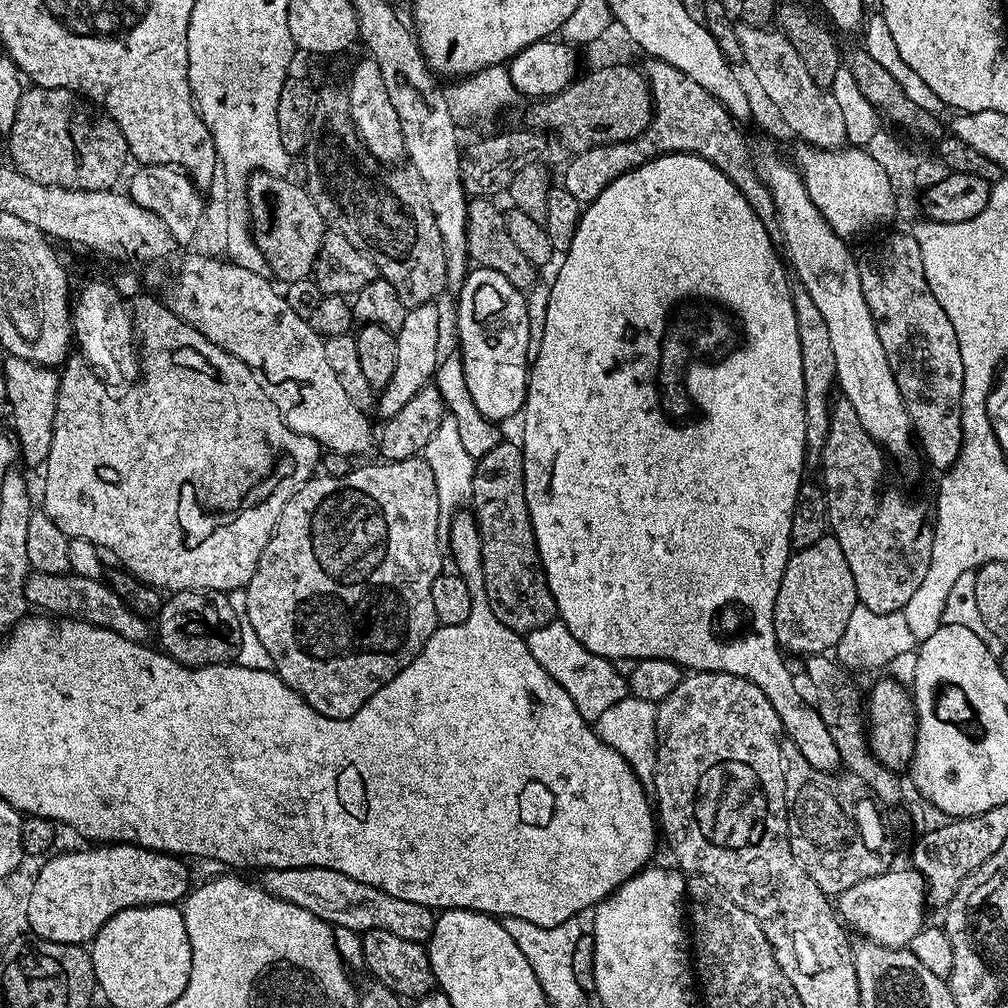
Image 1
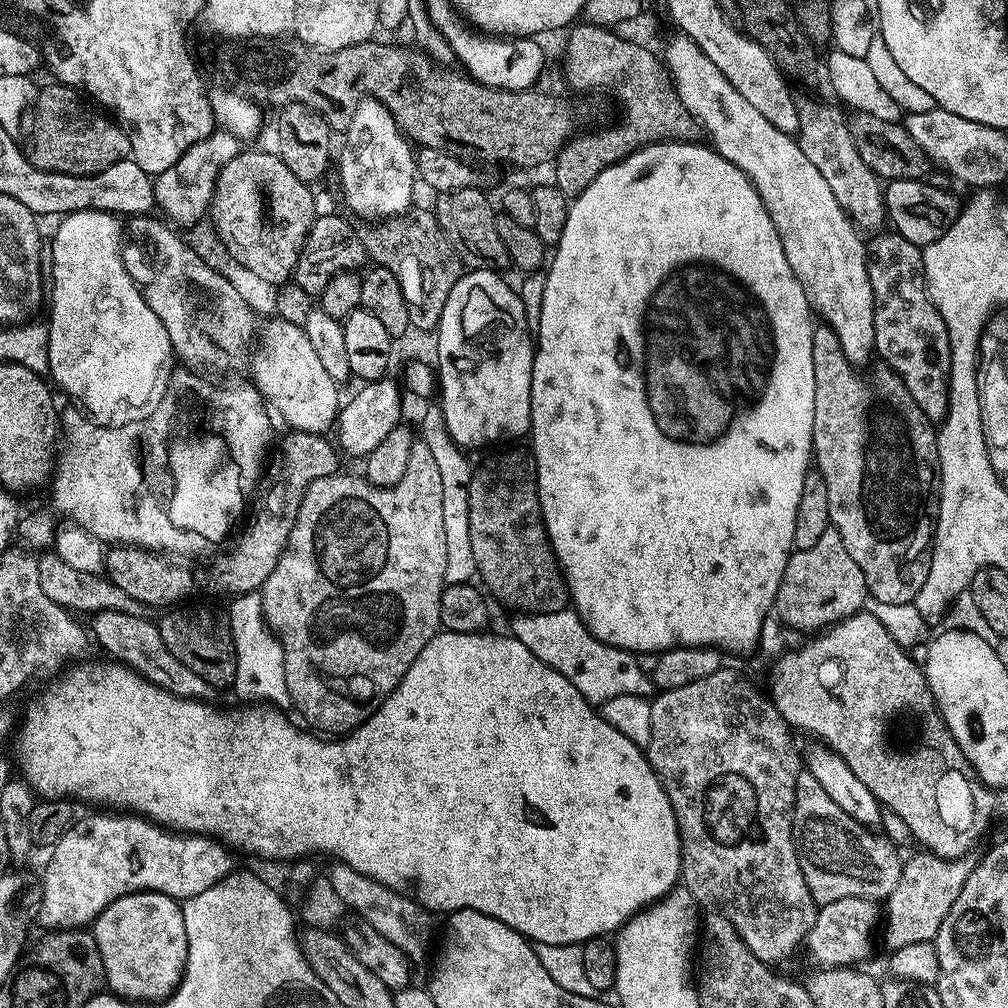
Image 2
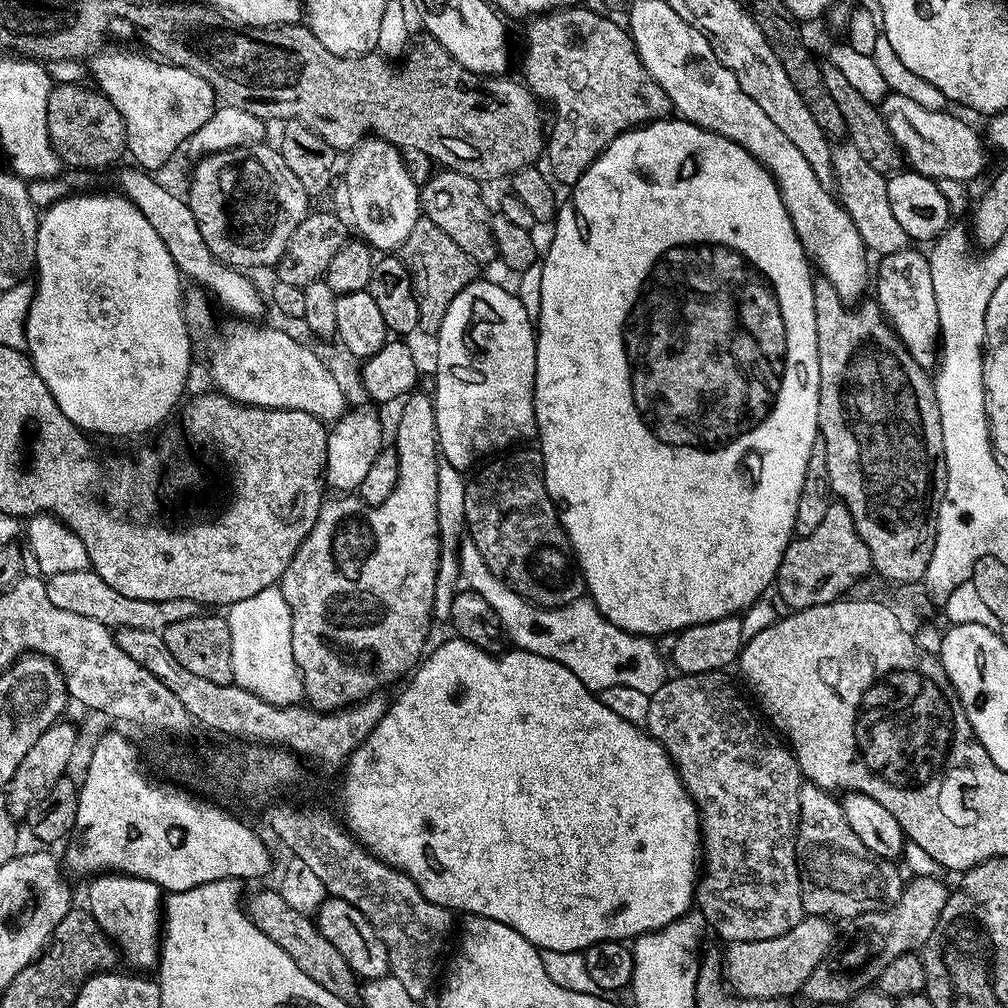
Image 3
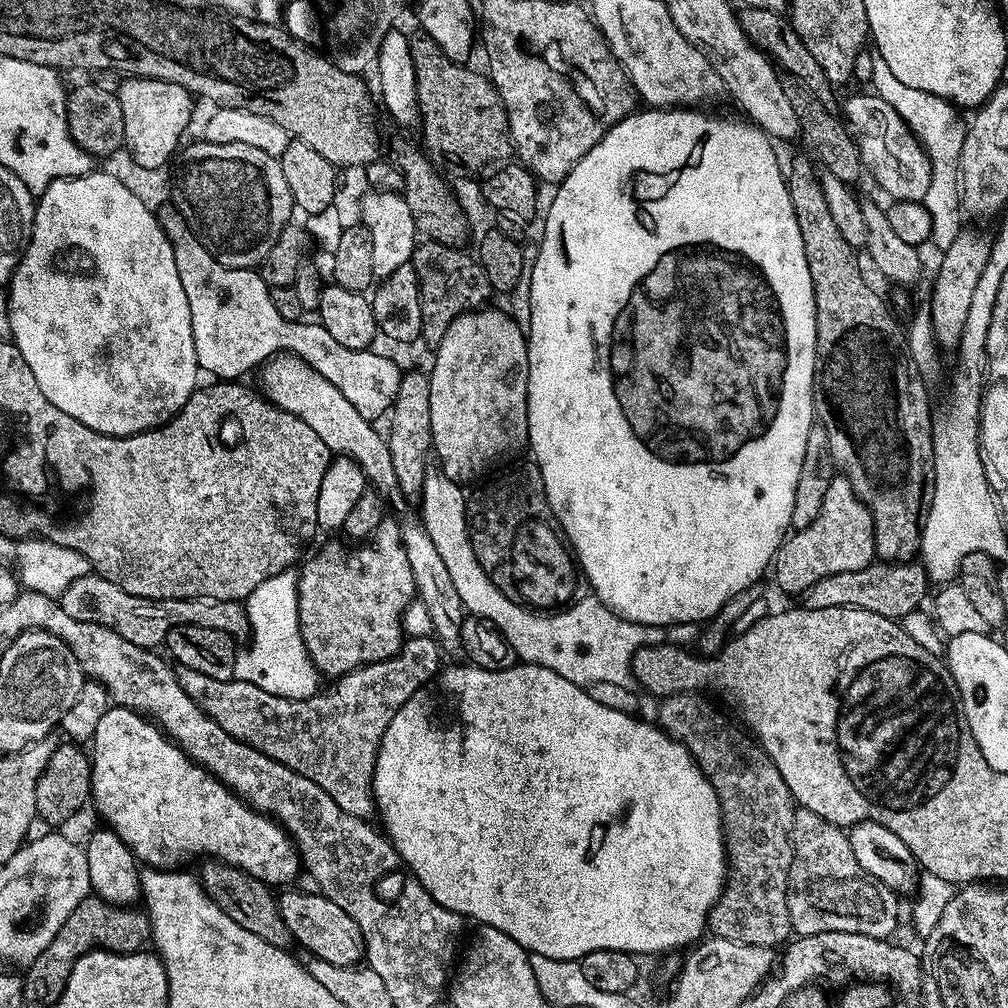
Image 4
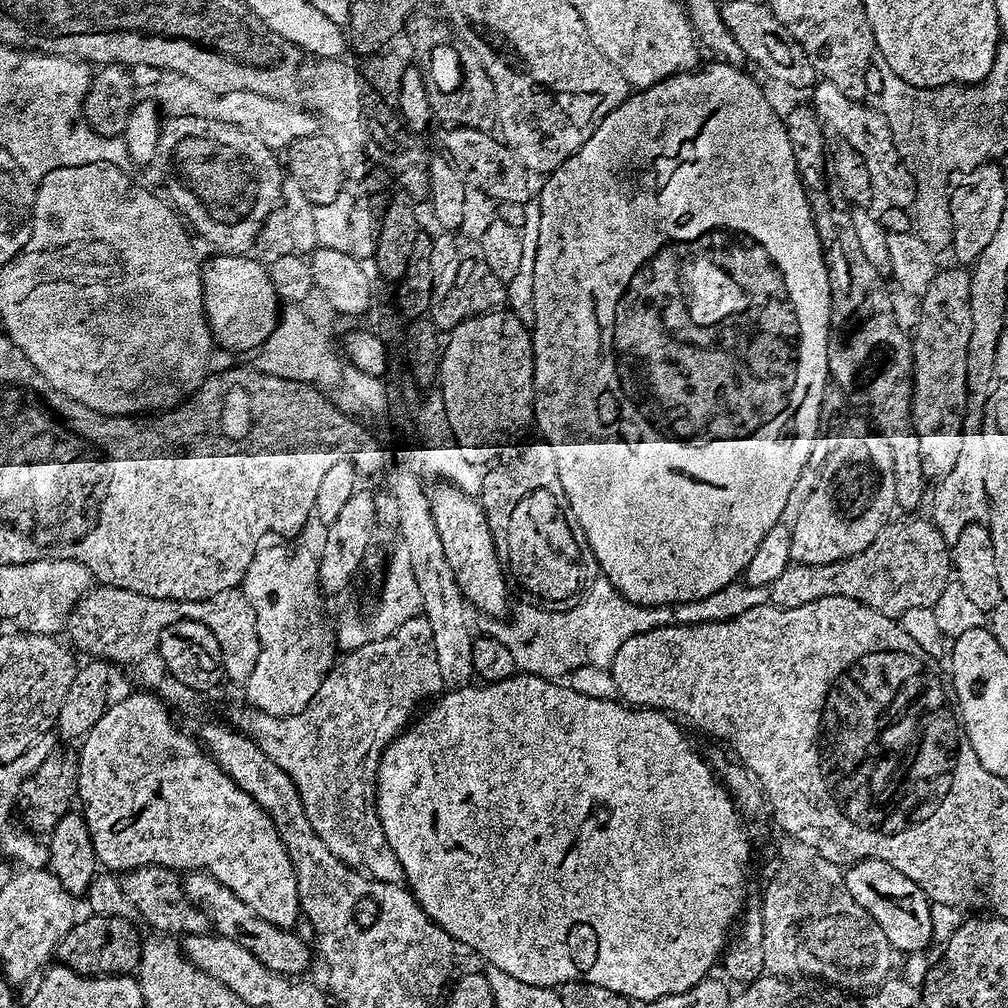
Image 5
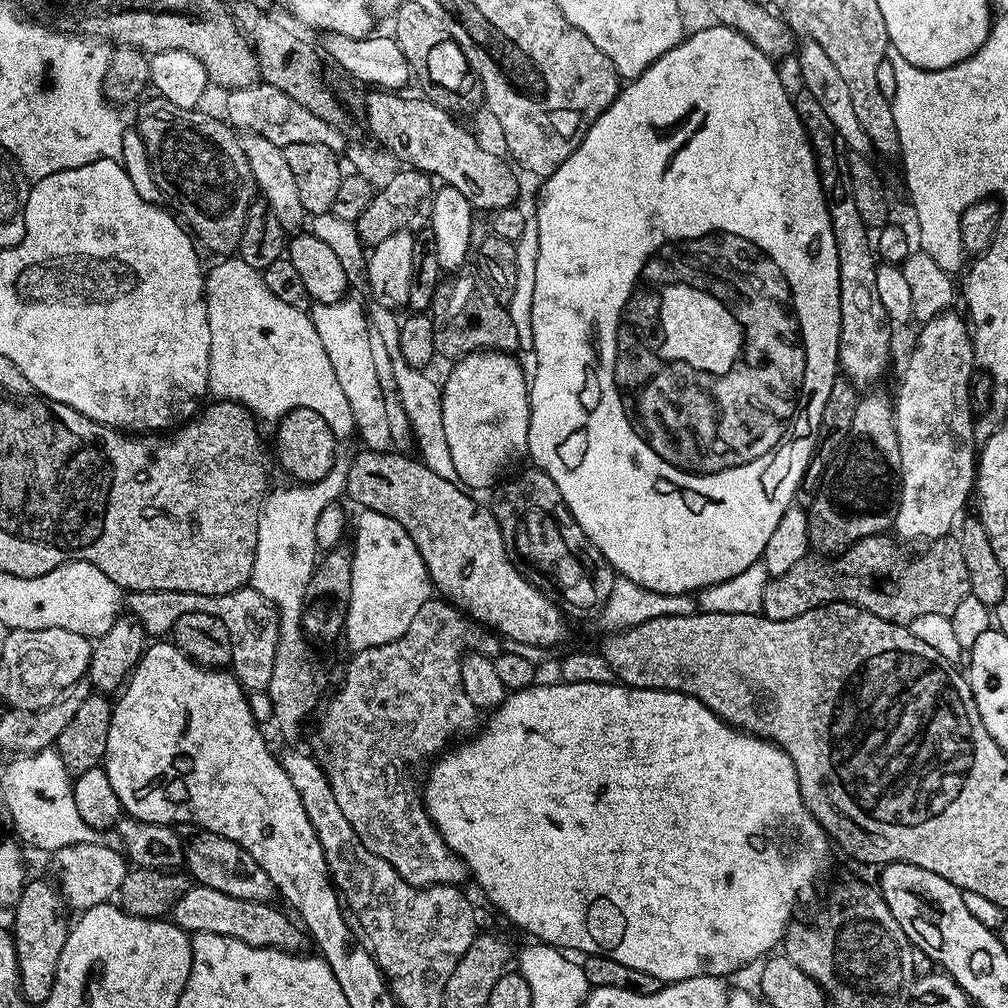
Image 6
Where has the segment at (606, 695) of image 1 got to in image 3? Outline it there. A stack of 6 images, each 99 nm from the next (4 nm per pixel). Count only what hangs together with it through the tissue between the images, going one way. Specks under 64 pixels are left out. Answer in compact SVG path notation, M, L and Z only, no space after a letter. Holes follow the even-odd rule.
M467 538L459 541L460 579L471 591L477 592L498 614L500 626L505 637L513 640L513 645L522 646L523 651L539 652L542 658L550 658L554 662L563 663L574 678L589 686L607 686L609 684L628 684L634 690L642 690L649 694L656 692L662 683L660 676L660 652L653 641L646 636L635 636L621 628L613 628L612 623L603 616L591 599L581 598L573 604L563 604L560 608L541 608L524 600L514 589L508 588L482 562L482 554L478 554L478 546Z

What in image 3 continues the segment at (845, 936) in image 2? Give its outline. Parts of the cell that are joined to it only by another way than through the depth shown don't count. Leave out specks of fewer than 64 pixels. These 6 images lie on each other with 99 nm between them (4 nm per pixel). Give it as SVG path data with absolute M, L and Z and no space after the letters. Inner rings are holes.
M805 915L786 934L769 940L755 940L754 942L735 942L727 945L728 953L722 956L722 972L726 977L726 984L737 996L743 996L745 1000L778 1000L781 998L792 998L792 995L803 989L806 978L810 978L812 971L823 964L828 953L833 951L831 919L822 916Z

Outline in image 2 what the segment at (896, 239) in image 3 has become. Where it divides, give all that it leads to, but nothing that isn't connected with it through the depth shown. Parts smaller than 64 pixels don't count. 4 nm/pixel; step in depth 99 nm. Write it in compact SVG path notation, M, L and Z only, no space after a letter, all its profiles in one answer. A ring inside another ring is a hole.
M816 100L799 101L796 113L800 119L798 139L802 154L806 154L810 163L818 169L818 174L826 178L826 186L834 190L834 198L838 198L838 202L851 216L857 229L865 233L868 231L868 234L879 233L886 224L882 180L868 169L866 162L862 162L848 129L845 113L840 113L836 108L827 108Z

